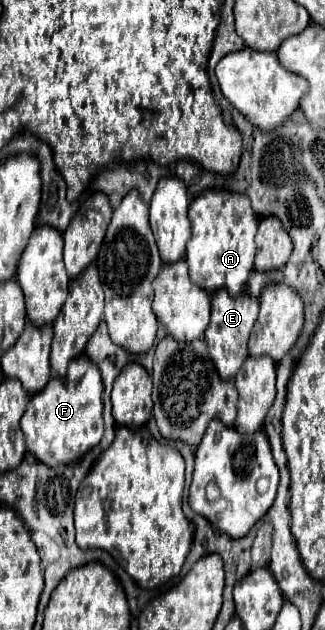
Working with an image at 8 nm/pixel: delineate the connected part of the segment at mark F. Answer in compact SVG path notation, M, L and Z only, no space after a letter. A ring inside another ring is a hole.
M81 354L79 358L75 358L69 364L67 376L51 378L51 382L39 392L33 394L27 410L21 418L21 430L25 434L27 440L27 450L43 464L47 466L57 466L57 464L71 464L75 460L79 460L85 452L89 452L93 446L99 444L101 436L103 436L103 384L101 384L101 374L99 368L85 356Z

